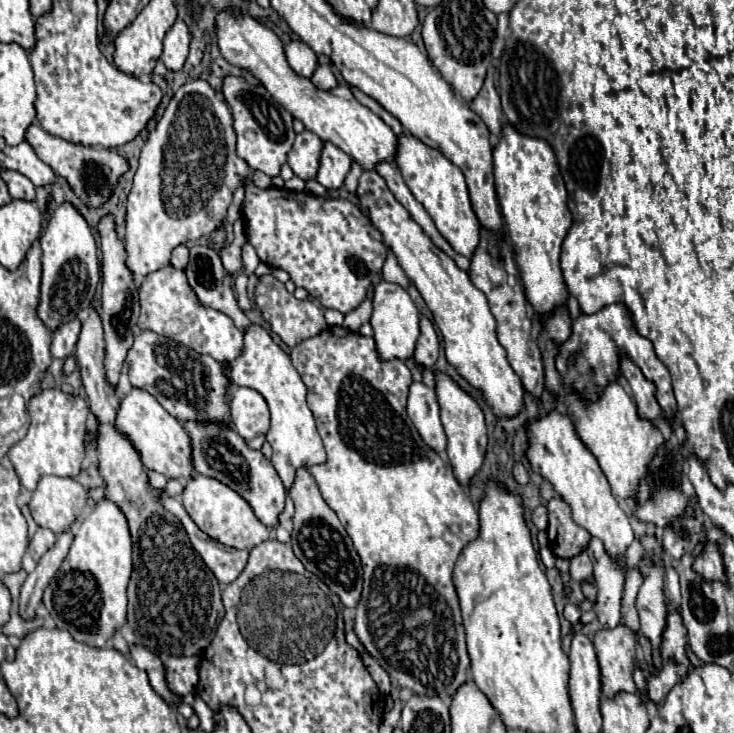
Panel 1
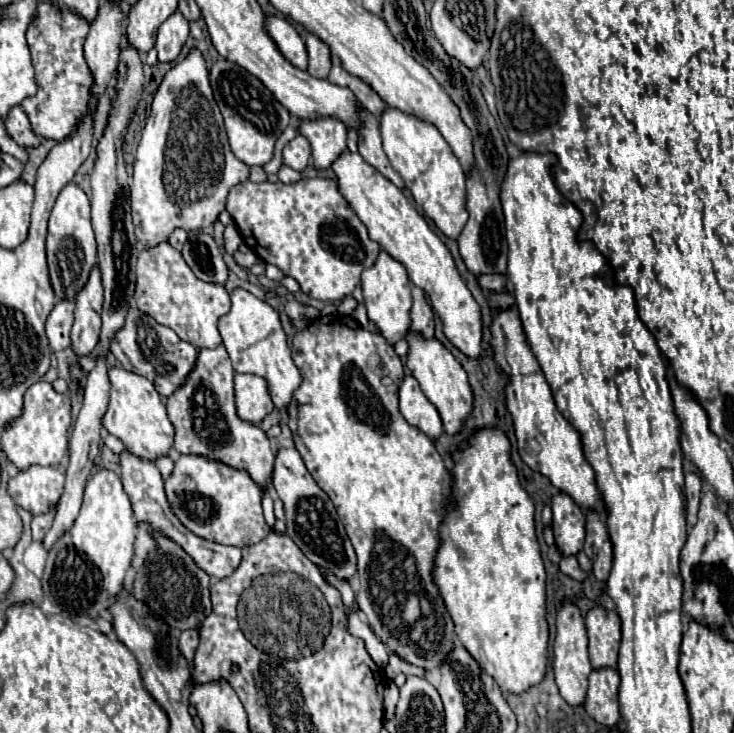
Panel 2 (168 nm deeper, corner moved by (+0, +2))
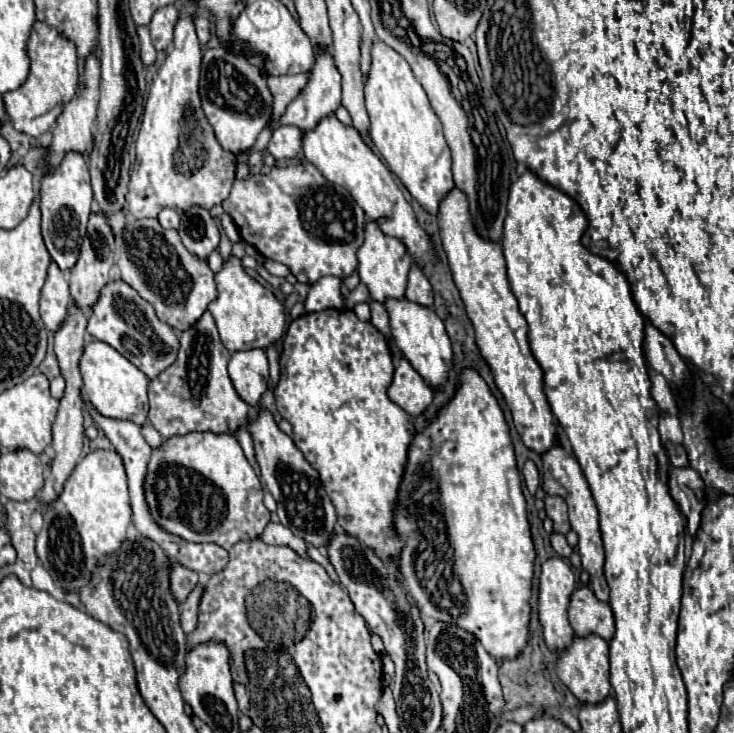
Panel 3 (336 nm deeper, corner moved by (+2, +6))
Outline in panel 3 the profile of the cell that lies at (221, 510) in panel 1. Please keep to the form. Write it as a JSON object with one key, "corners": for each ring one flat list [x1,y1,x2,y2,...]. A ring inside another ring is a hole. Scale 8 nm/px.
{"corners":[[189,432,185,436,165,438,161,446,153,448,151,452,143,490,153,522,165,532,175,534,187,542,213,542,229,550,241,540,257,538,269,524,269,510,263,506,261,482,233,434]]}

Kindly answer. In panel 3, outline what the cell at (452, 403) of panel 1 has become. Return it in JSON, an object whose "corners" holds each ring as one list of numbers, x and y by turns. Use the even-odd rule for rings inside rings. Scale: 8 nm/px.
{"corners":[[387,298,383,302,383,306,387,308,387,314,389,314,389,324,391,324,391,334,393,334,395,346,403,352,403,356,411,362,411,366,425,378,425,382,431,388,443,386,447,380,447,374,451,370,451,360,453,360,451,342,445,332,443,320,431,308,409,302,407,298,401,298,401,300]]}

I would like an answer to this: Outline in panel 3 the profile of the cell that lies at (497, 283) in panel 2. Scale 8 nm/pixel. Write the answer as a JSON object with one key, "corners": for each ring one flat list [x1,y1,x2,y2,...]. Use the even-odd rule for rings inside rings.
{"corners":[[453,186,443,196,437,212,437,224,441,230,441,242,447,254,453,282,461,294,465,312,475,328,477,346,493,372,497,388,501,390,507,406,511,408,513,422,521,440,525,442,525,446,541,454,549,450,549,446,555,442,557,428,553,424,553,414,543,392,543,370,539,368,535,356,529,350,527,322,519,312,517,300,509,288,501,244,483,238,475,230,471,222,467,194,457,186]]}

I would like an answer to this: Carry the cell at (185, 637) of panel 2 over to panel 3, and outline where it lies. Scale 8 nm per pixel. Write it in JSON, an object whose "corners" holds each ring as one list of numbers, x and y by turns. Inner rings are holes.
{"corners":[[197,584,193,588,193,592,187,596,187,600,181,604,181,626,185,634,191,634,197,626,197,608,199,608,199,600,205,592,205,584]]}

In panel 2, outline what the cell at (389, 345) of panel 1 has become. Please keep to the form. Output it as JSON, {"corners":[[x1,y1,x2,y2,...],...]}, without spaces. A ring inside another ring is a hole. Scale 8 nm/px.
{"corners":[[381,250,375,266,371,266,371,270,363,272,361,288,363,288,369,320,375,322,379,334,383,334,383,338,389,344,395,344,395,342,407,338,409,328,411,328,411,304,413,302,411,302,411,286,409,286,405,268,397,260,393,260,387,252]]}

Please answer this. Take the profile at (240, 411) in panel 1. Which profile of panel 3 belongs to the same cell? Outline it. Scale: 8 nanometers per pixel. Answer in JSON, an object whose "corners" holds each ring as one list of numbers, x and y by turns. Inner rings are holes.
{"corners":[[263,348,237,350,229,360,229,376,237,394,249,404,257,406,261,394,267,390,269,364]]}

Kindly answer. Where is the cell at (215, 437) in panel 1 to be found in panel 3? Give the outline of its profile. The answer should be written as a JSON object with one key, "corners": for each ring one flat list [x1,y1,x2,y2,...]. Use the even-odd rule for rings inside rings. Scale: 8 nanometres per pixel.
{"corners":[[209,310,203,312,203,316,189,328,179,334,179,354,177,360,165,368,157,378,149,380,149,422,157,428,157,432,163,438,171,436,181,436,187,432,233,432,239,422,247,422,249,418,249,406,239,398,239,394,233,388,233,382,227,374,227,364,229,364,229,350,223,346,215,320]]}

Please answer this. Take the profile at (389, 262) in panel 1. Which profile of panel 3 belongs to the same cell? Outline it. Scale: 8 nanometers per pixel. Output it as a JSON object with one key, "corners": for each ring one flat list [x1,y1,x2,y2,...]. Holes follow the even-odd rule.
{"corners":[[415,262,411,264,411,270,409,270,405,298,417,304,423,304,423,306,433,306,433,290,431,290,429,278,425,276,423,268]]}

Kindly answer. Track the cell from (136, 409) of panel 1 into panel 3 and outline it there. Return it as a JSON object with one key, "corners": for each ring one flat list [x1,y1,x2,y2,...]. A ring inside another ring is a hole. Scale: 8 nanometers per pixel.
{"corners":[[93,340,85,344,83,356,79,360,79,372,83,376,83,394,97,408,97,412,105,414,107,418,121,418,121,420,131,420,137,424,147,422,149,378,137,366,133,366,127,358,123,358,115,348,111,348,109,344,101,340]]}

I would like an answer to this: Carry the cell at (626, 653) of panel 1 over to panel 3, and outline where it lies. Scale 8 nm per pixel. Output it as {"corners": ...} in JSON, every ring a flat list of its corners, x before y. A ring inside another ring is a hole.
{"corners":[[581,586,569,598,569,624,577,634,597,634,607,642,615,634,615,622,611,606,597,600,591,588]]}

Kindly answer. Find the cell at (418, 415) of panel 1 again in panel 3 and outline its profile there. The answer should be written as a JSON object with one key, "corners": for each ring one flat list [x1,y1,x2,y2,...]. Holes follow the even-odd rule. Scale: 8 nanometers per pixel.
{"corners":[[407,358,399,360,399,366,395,368,391,386,387,388,387,396,401,406,407,414,417,416,425,410,427,404,433,400,433,390,429,384,419,376,419,372,413,370]]}

